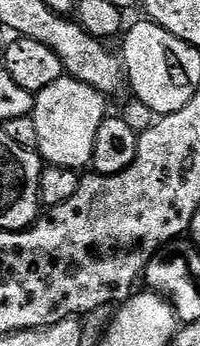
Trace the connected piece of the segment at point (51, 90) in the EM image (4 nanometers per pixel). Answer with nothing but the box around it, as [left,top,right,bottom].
[33,78,108,170]

